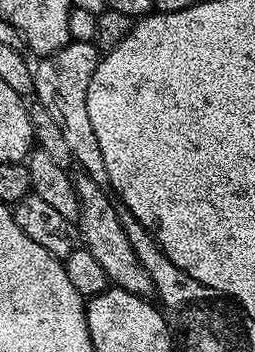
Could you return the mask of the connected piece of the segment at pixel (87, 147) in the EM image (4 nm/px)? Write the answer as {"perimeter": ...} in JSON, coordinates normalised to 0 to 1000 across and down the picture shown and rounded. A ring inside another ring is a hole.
{"perimeter":[[[263,119],[227,148],[169,156],[125,202],[125,253],[137,287],[196,318],[212,352],[243,372],[259,412],[275,420],[294,469],[353,497],[388,528],[424,528],[416,466],[384,420],[384,386],[369,386],[369,352],[353,352],[353,318],[337,318],[337,261],[353,227],[384,193],[400,153],[361,119]]]}

